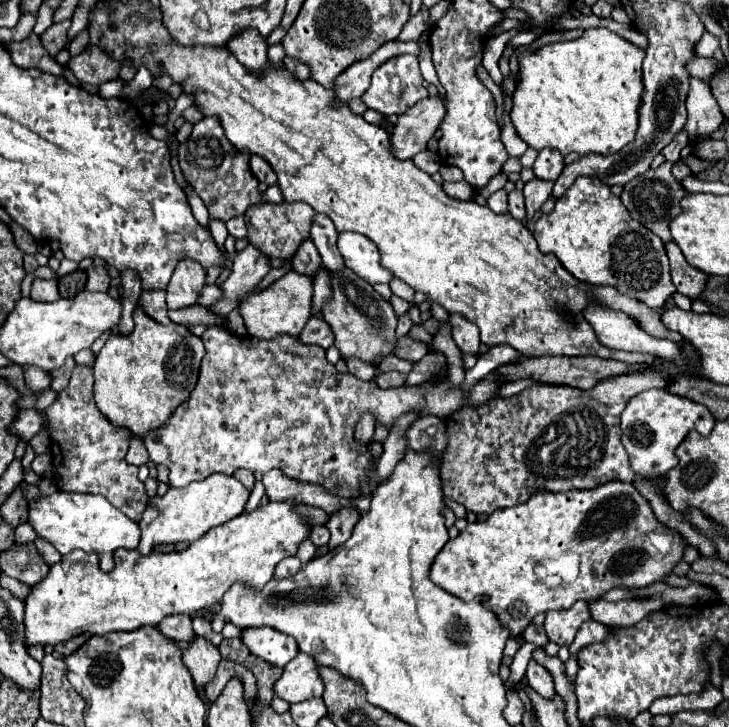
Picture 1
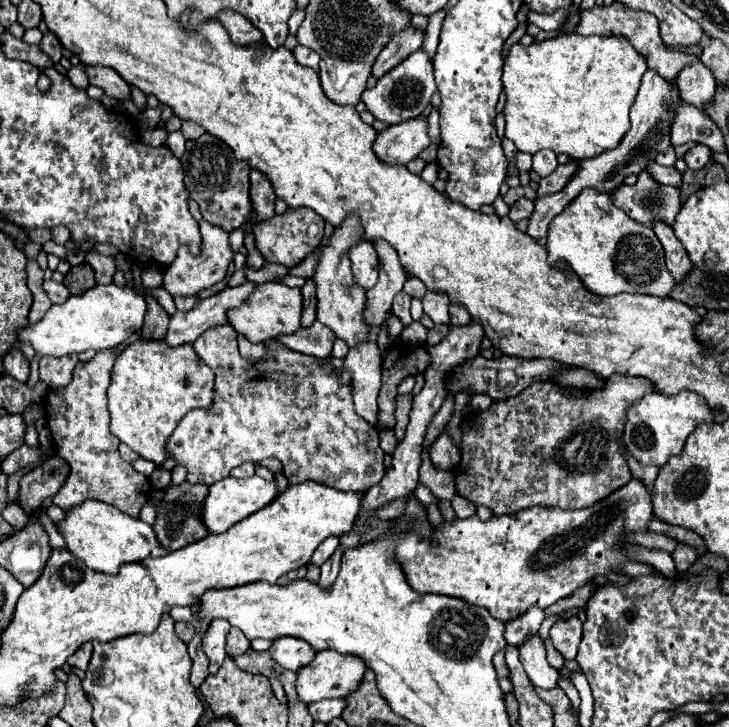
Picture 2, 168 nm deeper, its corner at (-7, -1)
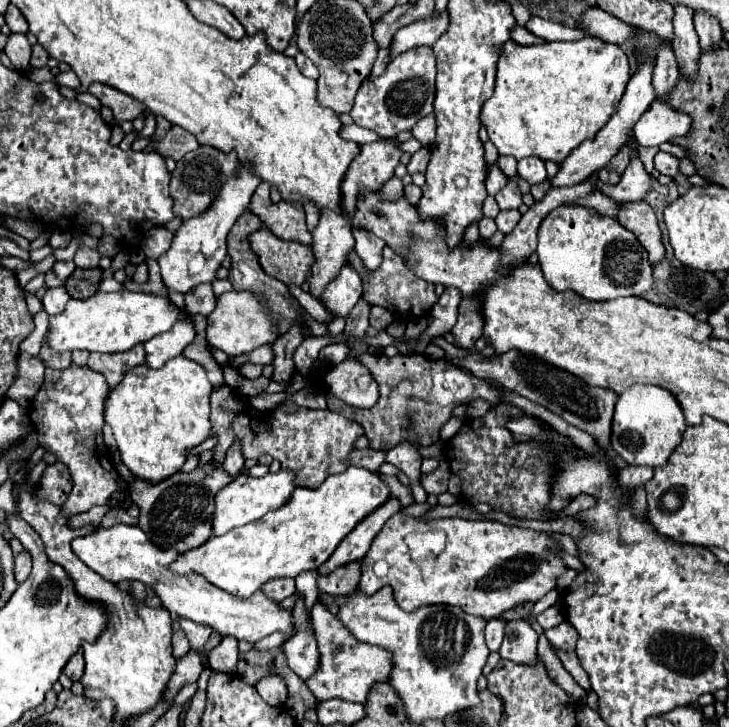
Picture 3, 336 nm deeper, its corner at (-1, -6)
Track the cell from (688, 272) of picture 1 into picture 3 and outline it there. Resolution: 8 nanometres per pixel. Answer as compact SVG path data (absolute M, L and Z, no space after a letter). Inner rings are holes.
M640 200L640 202L622 204L618 222L624 224L628 230L632 230L638 236L642 246L648 250L648 258L652 264L658 264L664 260L666 250L662 242L662 232L658 228L656 214L648 202Z

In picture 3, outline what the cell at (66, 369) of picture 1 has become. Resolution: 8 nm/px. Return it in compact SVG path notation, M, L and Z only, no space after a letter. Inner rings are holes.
M42 346L40 358L42 358L42 362L44 362L48 368L56 368L56 370L66 370L66 368L72 364L70 354L58 354L58 352L50 350L48 346Z

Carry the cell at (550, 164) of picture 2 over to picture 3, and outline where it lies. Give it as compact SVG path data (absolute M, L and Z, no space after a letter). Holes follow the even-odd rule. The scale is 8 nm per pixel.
M524 158L524 160L520 160L518 162L518 174L528 184L540 184L548 176L546 168L544 168L544 160L540 160L540 158Z

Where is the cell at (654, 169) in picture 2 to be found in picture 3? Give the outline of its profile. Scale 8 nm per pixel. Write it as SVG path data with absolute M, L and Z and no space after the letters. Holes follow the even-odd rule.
M634 156L616 186L598 184L598 190L608 194L610 198L614 198L616 202L638 202L638 200L646 198L646 194L652 188L652 182L654 182L652 174L644 168L640 158Z

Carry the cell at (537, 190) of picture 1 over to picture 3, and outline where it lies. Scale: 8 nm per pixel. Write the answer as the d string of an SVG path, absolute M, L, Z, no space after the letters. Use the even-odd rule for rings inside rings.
M640 56L640 68L634 72L634 76L630 78L628 86L626 86L626 92L622 96L622 100L618 102L616 106L616 112L612 114L612 118L606 122L606 126L598 132L598 138L596 140L586 140L582 142L582 146L574 152L570 152L570 156L566 160L560 162L560 170L554 178L550 178L550 186L574 186L574 184L580 184L582 180L586 180L590 174L594 174L596 170L604 168L612 156L618 152L618 148L626 142L628 134L630 134L630 128L638 122L638 118L648 110L650 102L654 100L654 88L652 88L652 66L650 66L650 60L648 56Z

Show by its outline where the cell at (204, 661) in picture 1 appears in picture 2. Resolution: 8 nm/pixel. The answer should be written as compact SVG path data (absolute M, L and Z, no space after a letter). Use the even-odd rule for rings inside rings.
M216 619L216 621L210 623L208 631L202 637L202 649L204 649L204 653L210 659L210 673L216 673L220 669L222 661L226 659L224 647L226 647L226 633L228 633L228 629L230 629L228 621Z

